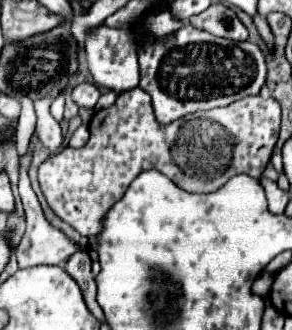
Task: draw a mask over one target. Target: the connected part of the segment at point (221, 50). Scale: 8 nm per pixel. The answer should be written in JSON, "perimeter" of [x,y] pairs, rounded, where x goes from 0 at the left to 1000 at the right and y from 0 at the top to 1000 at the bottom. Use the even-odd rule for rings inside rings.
{"perimeter":[[[654,73],[565,109],[551,127],[531,127],[531,115],[483,85],[455,91],[455,115],[476,139],[476,261],[517,291],[531,352],[551,376],[579,376],[654,339],[777,321],[818,297],[887,285],[908,255],[908,170],[894,145],[853,121],[791,127],[675,91]]]}

